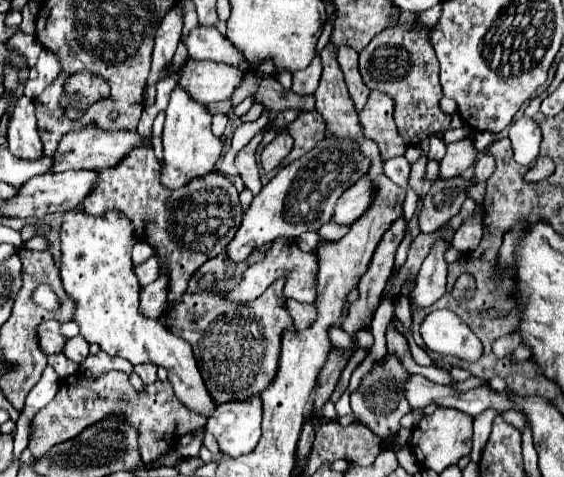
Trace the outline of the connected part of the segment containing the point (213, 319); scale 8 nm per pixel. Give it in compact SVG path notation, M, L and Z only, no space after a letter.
M223 249L217 257L203 264L190 279L181 301L173 303L165 313L165 325L175 335L191 343L205 387L217 405L227 401L249 401L261 395L263 389L267 389L267 385L275 379L281 335L285 331L295 331L293 319L285 309L284 279L271 283L269 289L251 303L221 301L213 291L199 289L198 276L210 270L216 274L217 291L223 291L230 281L234 281L234 273L229 279L224 273L226 260L226 249Z

